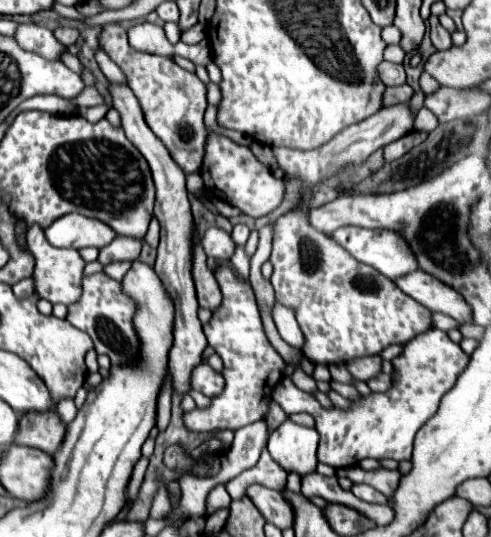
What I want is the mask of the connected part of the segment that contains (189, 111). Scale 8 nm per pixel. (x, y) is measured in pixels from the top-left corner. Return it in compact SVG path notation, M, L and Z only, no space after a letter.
M104 24L98 36L100 48L120 66L126 76L128 86L140 100L146 124L150 130L164 142L174 162L184 172L198 172L204 158L204 144L206 144L206 128L204 128L204 110L206 110L206 86L200 82L196 74L186 72L168 56L154 56L144 54L128 46L126 28L120 24Z

